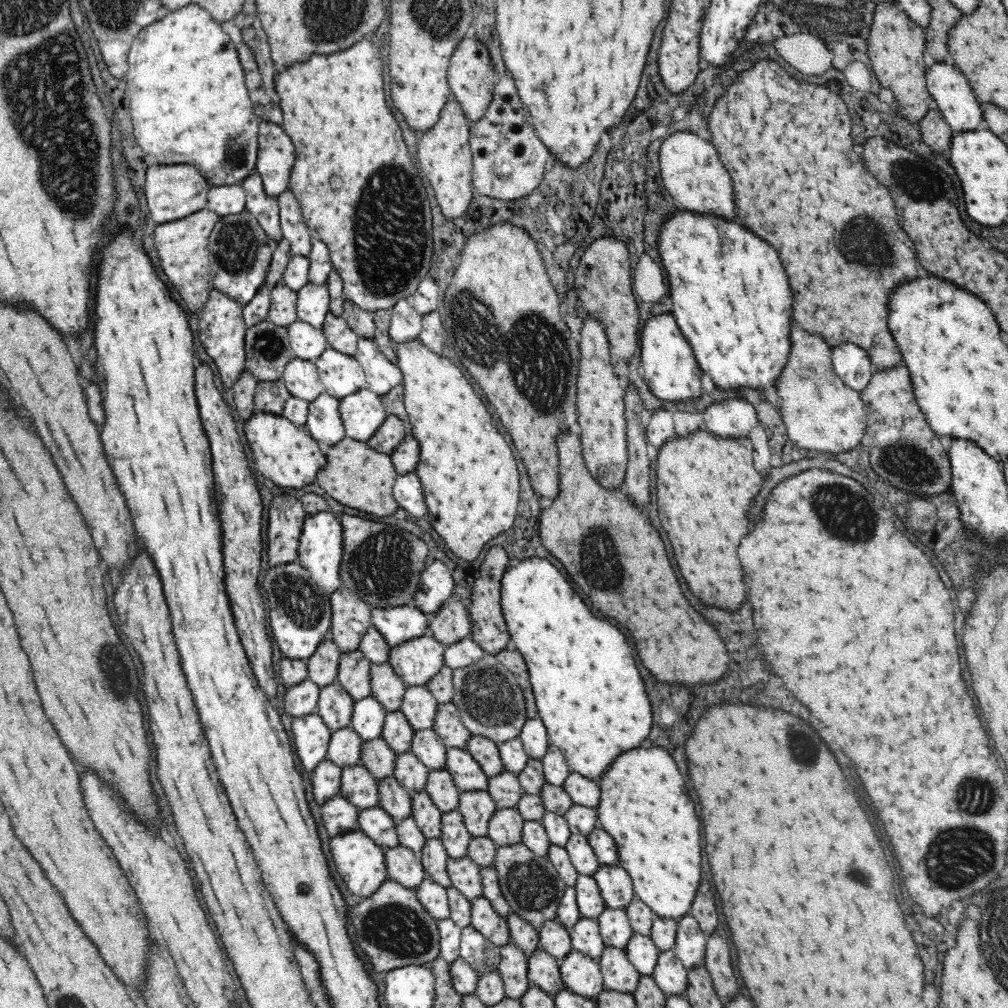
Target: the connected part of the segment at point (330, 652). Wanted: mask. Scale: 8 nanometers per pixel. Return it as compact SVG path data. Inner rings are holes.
M330 637L322 640L314 654L308 658L308 678L320 688L337 682L338 662L340 662L341 650Z

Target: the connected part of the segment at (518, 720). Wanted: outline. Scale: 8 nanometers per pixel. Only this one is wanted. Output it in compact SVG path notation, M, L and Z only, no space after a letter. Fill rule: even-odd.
M485 653L484 658L478 662L470 664L464 668L452 670L454 685L453 704L457 706L462 724L471 732L472 735L480 735L495 743L508 742L512 738L518 737L526 722L525 696L523 690L518 686L515 676L505 668L494 654Z

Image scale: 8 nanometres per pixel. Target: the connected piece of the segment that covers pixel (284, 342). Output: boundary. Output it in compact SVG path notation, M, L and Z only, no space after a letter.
M268 320L247 328L245 350L245 370L259 382L280 380L285 366L294 359L287 327L276 326Z

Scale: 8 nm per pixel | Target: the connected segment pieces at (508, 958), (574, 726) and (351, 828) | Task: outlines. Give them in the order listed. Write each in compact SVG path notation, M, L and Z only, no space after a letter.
M512 942L500 947L501 960L498 973L504 983L505 996L520 999L532 982L528 978L528 962L524 951Z
M520 558L517 566L508 566L500 582L500 606L510 645L524 657L538 716L548 729L549 744L564 753L571 772L598 781L622 752L638 748L652 728L652 706L634 664L634 650L630 652L626 636L618 628L592 616L580 596L554 568L554 562Z
M341 795L332 796L330 800L320 805L320 811L324 828L331 839L360 830L358 826L359 809Z

